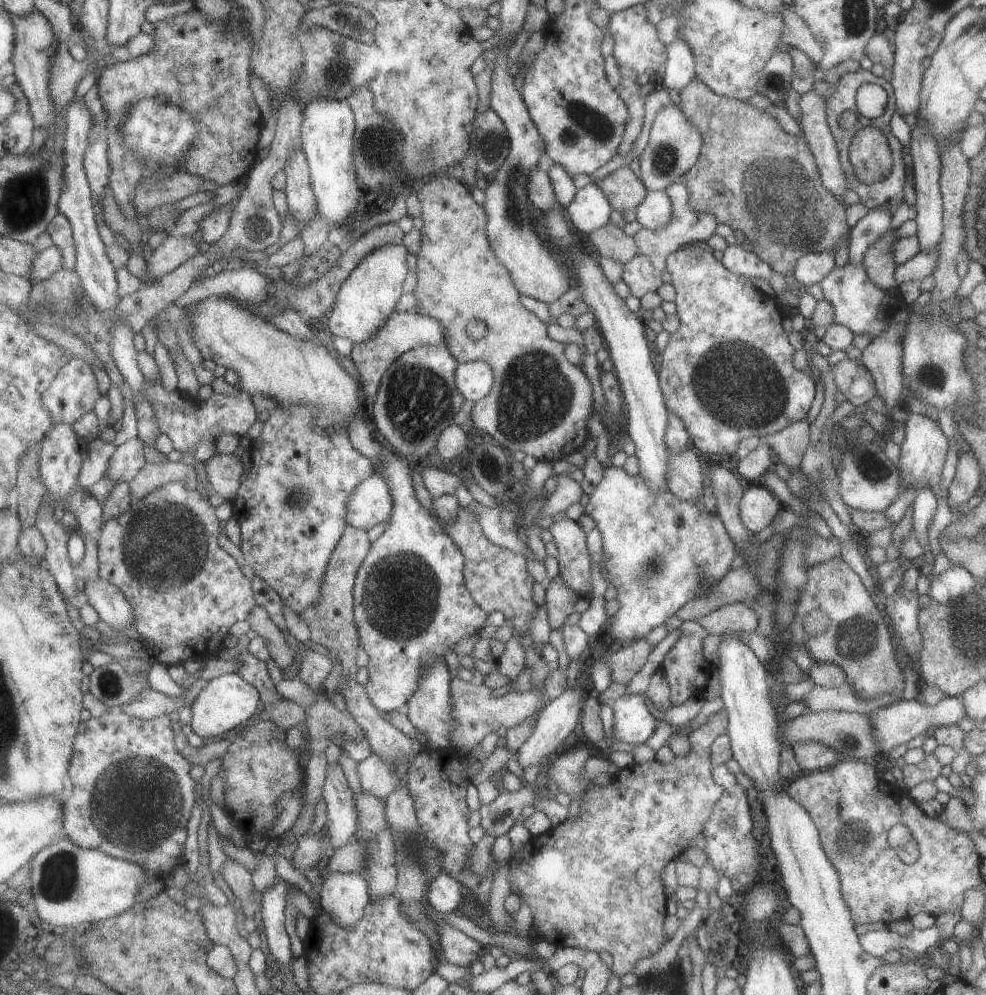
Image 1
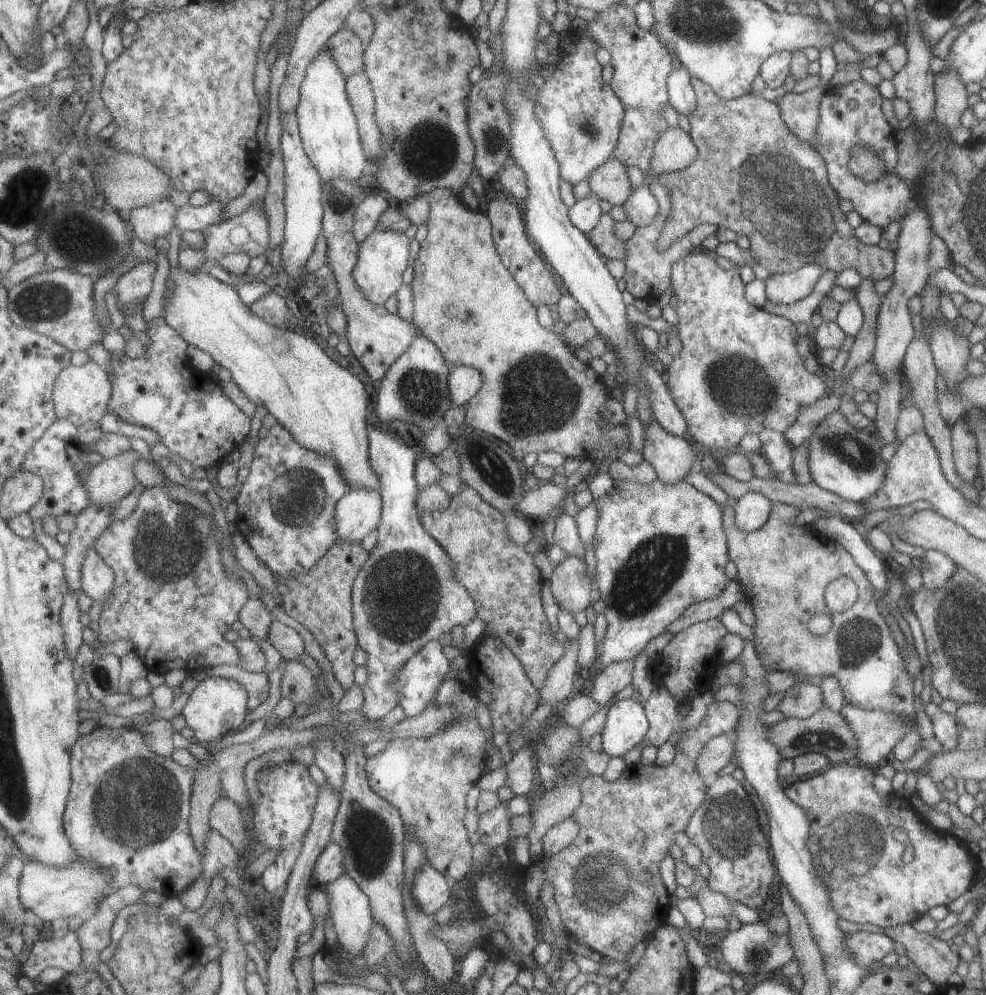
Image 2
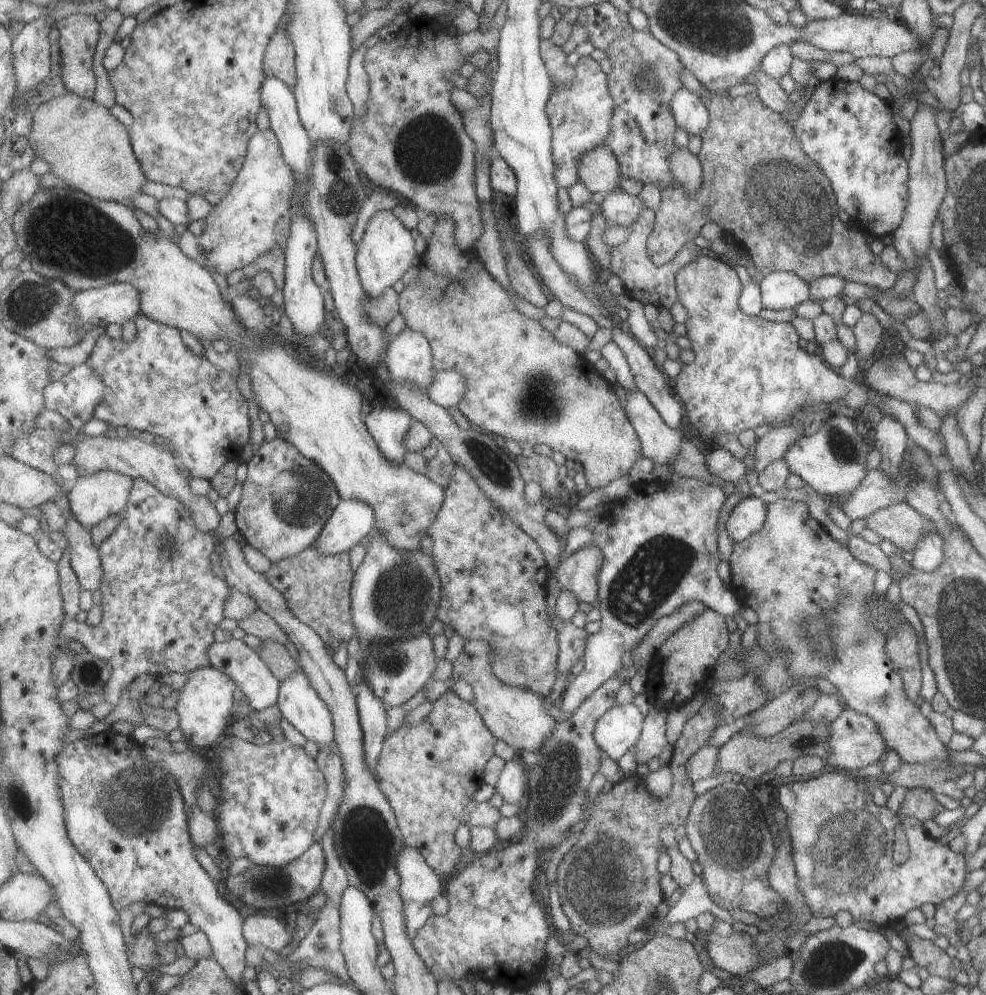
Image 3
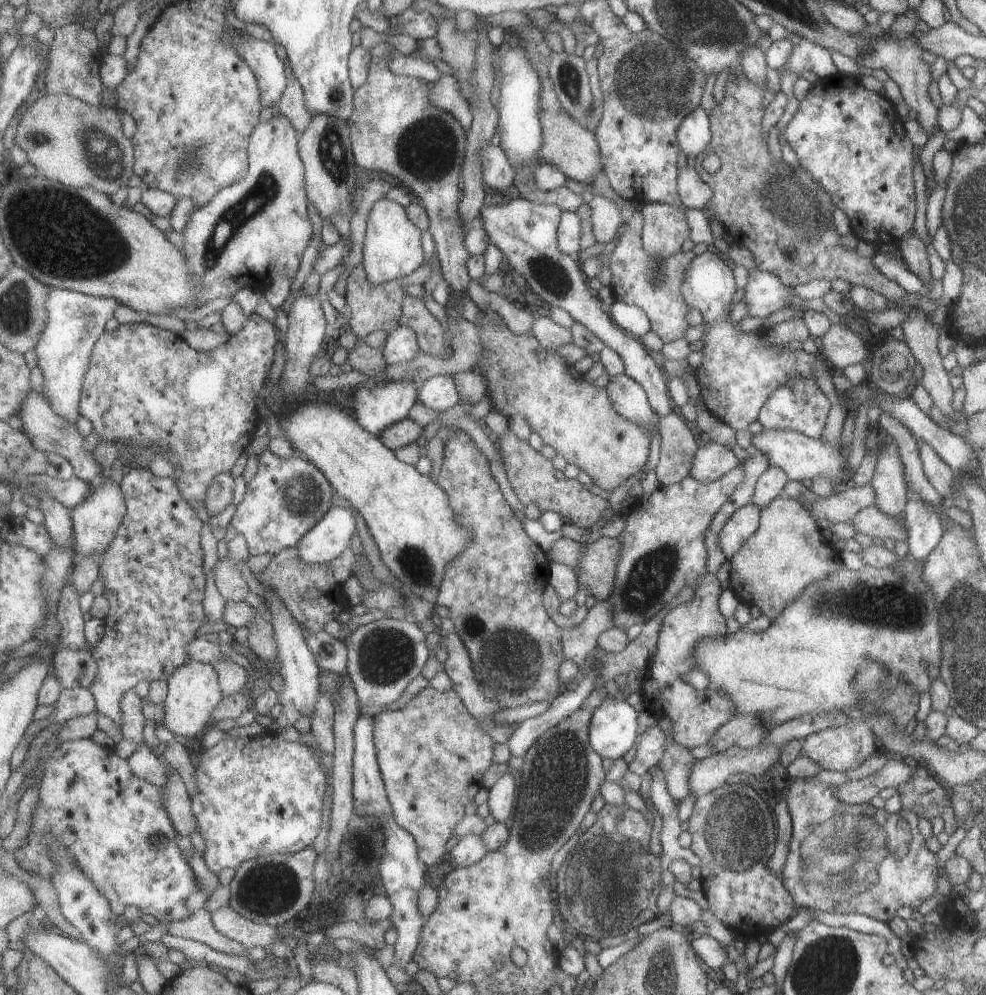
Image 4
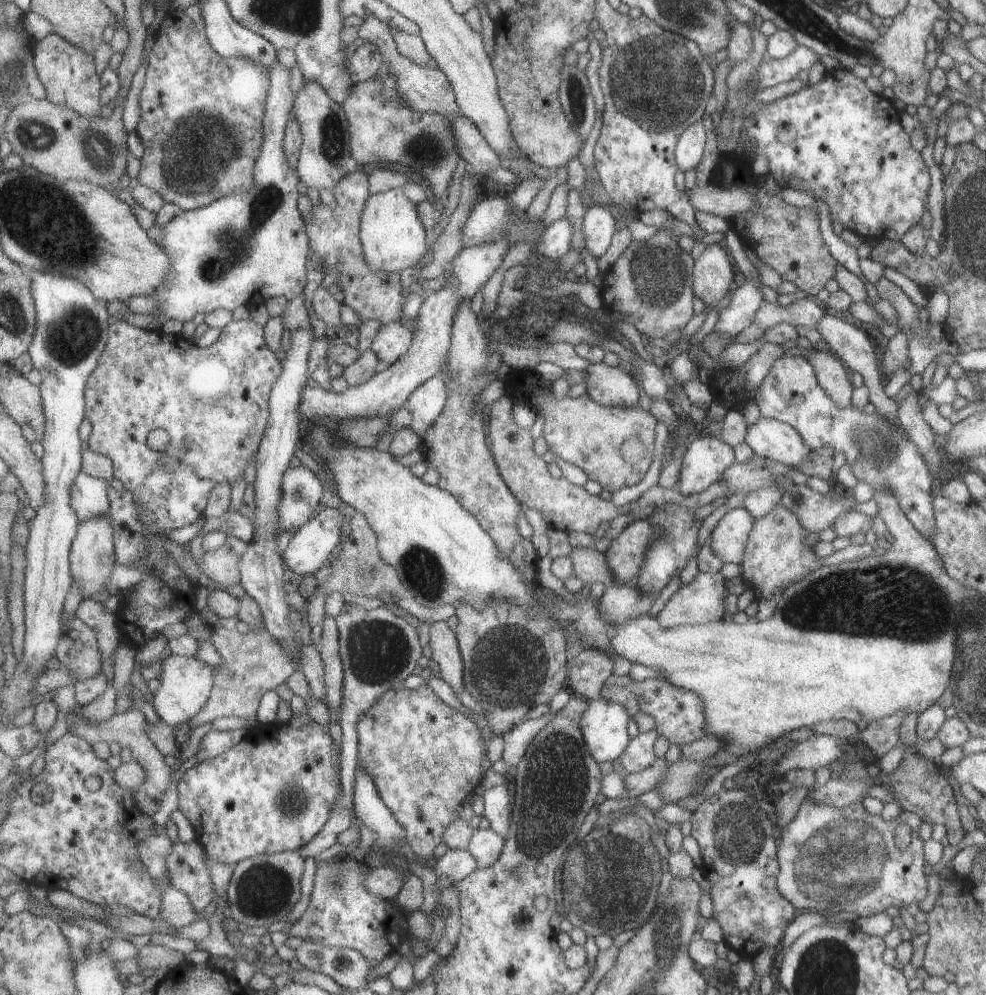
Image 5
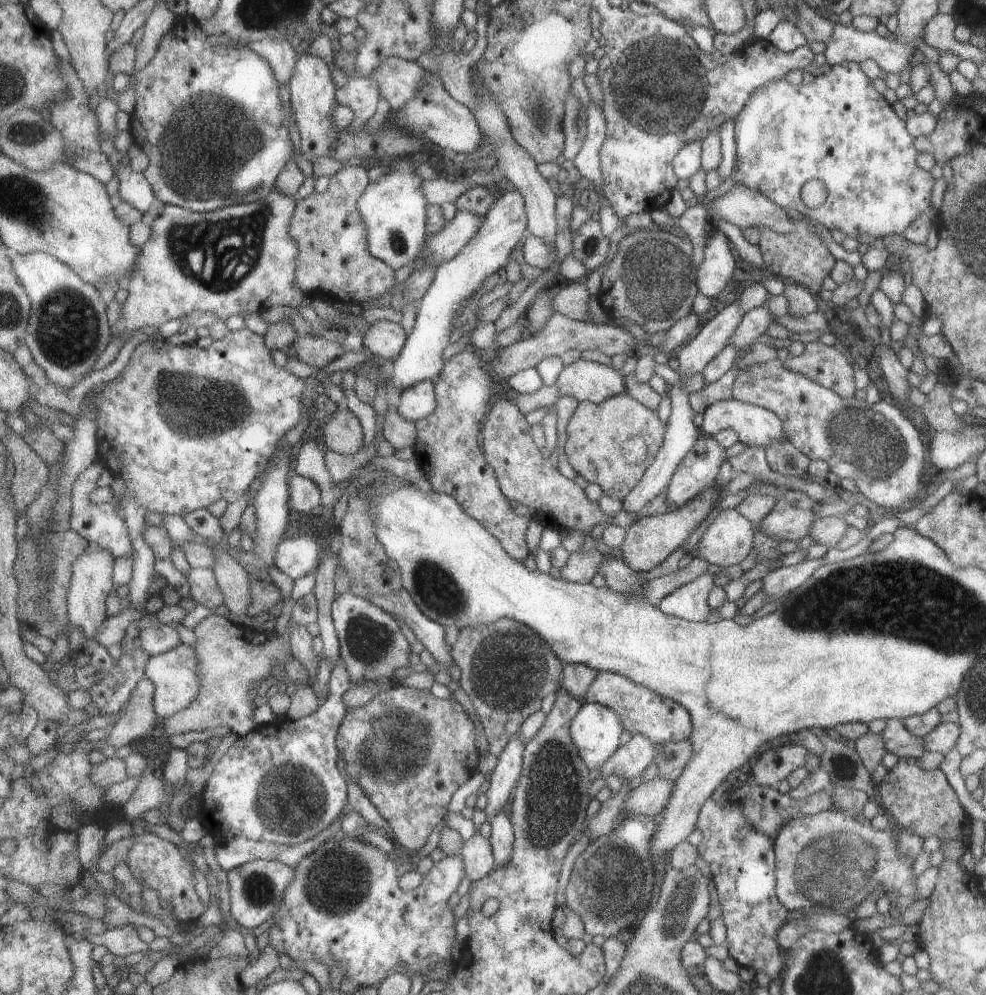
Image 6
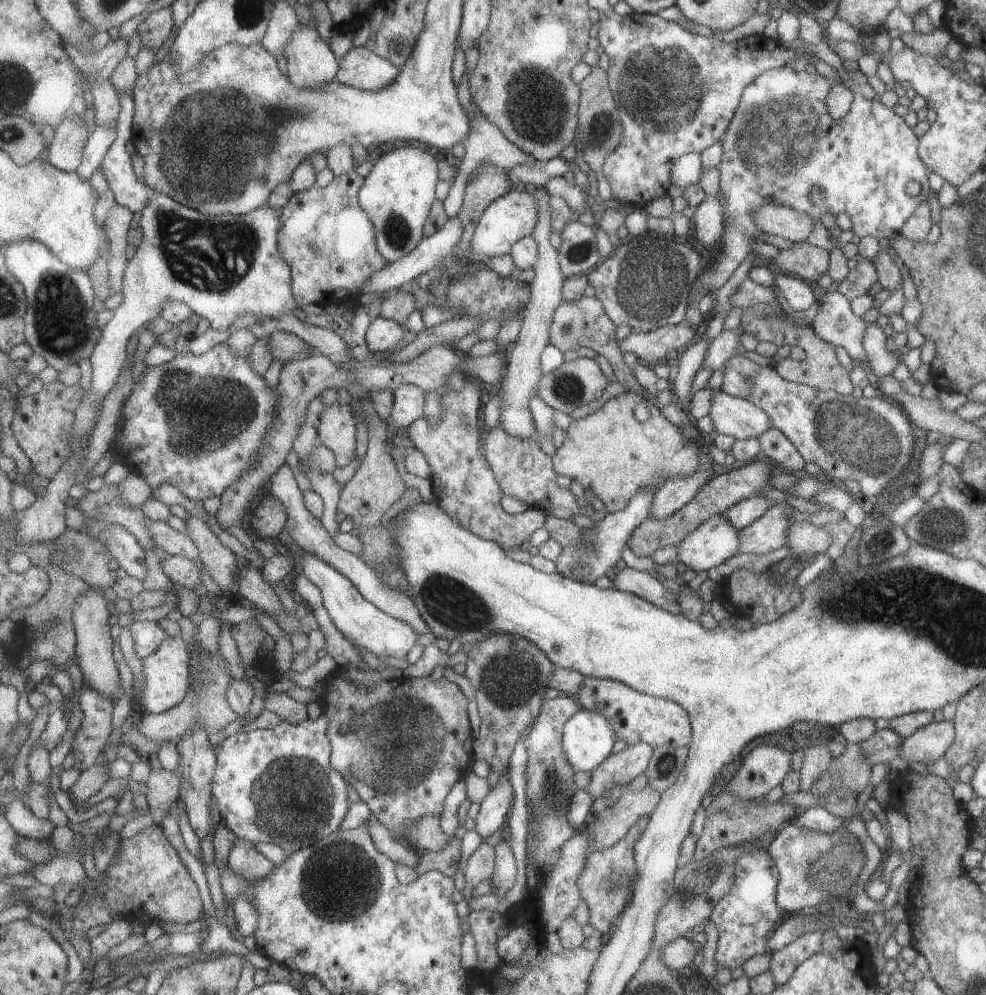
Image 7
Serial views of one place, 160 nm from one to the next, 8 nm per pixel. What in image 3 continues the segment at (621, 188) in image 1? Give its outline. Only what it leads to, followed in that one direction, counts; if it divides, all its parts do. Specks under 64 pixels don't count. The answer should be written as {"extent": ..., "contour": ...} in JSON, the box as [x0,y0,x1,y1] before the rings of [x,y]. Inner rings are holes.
{"extent":[578,144,623,196],"contour":[[[604,144],[585,153],[578,169],[580,181],[603,196],[613,193],[623,180],[618,158]]]}

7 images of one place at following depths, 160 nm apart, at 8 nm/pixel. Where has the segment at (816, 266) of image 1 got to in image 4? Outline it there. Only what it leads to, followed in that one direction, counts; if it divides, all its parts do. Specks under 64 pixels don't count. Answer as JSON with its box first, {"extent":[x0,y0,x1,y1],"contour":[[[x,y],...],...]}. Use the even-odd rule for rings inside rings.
{"extent":[744,268,793,319],"contour":[[[759,268],[749,271],[744,290],[748,314],[764,319],[788,307],[787,296],[793,295],[792,288],[784,285],[776,274]]]}

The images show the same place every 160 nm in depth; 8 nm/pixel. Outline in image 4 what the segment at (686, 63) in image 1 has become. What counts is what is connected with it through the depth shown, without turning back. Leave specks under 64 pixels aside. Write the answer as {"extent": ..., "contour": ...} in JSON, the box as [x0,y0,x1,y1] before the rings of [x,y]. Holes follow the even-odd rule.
{"extent":[678,107,712,158],"contour":[[[697,107],[684,121],[678,130],[678,141],[682,154],[697,158],[707,148],[712,139],[710,114]]]}

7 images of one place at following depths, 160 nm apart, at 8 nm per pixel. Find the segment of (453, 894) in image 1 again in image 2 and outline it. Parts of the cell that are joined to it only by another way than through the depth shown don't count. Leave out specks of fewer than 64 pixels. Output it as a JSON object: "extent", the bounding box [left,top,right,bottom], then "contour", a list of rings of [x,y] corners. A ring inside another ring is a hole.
{"extent":[413,862,454,915],"contour":[[[427,862],[421,868],[421,872],[417,874],[413,896],[427,914],[434,915],[443,906],[450,904],[454,883],[451,878],[439,872]]]}

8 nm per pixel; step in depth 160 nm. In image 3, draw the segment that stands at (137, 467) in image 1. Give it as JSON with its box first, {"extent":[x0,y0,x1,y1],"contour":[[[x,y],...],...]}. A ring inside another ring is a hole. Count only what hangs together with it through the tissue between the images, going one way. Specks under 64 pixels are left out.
{"extent":[66,470,134,529],"contour":[[[101,470],[89,476],[78,477],[69,487],[66,506],[76,520],[87,529],[102,525],[107,518],[124,513],[134,488],[134,478],[116,471]]]}

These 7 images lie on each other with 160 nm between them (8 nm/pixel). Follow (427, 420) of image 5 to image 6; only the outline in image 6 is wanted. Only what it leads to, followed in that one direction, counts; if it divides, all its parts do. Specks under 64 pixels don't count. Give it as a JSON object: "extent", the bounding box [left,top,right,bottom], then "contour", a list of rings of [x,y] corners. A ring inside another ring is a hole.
{"extent":[397,379,438,421],"contour":[[[431,379],[421,381],[399,392],[397,412],[408,421],[421,421],[429,417],[438,406],[435,384]]]}

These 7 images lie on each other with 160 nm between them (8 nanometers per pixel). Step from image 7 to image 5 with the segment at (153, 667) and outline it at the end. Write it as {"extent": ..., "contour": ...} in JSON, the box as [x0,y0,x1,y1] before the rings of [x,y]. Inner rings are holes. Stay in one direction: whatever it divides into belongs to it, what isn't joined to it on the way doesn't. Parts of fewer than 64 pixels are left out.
{"extent":[152,652,215,727],"contour":[[[171,652],[162,662],[161,686],[153,694],[152,705],[155,707],[156,714],[172,727],[188,724],[210,700],[210,694],[214,690],[215,673],[215,668],[200,658]]]}

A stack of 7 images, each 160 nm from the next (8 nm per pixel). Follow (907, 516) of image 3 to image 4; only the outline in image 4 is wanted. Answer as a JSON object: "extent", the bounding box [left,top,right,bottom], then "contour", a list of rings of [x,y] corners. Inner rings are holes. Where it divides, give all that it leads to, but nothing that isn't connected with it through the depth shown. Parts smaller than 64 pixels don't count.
{"extent":[847,505,905,541],"contour":[[[873,505],[859,509],[853,517],[847,521],[856,533],[861,533],[873,538],[891,538],[894,541],[905,540],[905,530],[901,516],[899,519],[884,515]]]}

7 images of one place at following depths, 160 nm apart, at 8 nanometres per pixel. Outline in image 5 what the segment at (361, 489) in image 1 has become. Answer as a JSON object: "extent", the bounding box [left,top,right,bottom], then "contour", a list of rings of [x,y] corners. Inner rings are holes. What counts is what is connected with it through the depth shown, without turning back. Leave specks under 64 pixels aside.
{"extent":[282,507,343,577],"contour":[[[327,507],[321,511],[294,533],[282,552],[286,568],[304,577],[314,575],[325,560],[333,559],[343,529],[343,514],[339,510]]]}

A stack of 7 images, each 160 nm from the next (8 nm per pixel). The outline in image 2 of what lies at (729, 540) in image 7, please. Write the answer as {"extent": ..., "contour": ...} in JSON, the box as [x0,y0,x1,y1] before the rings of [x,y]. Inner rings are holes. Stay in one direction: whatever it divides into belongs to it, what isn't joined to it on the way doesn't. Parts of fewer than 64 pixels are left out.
{"extent":[734,493,774,532],"contour":[[[761,493],[742,496],[734,507],[736,525],[747,532],[766,528],[773,519],[774,502]]]}

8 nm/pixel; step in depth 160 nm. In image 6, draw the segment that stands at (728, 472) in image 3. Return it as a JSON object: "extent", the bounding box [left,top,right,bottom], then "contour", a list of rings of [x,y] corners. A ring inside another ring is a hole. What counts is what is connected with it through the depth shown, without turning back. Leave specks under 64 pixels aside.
{"extent":[666,436,727,509],"contour":[[[704,436],[681,461],[666,488],[669,508],[678,509],[703,491],[715,488],[719,468],[727,459],[725,447],[714,436]]]}

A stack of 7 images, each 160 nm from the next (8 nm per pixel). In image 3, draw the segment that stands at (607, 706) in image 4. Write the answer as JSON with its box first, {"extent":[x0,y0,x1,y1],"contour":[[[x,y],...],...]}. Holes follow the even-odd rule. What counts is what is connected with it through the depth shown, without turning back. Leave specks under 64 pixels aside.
{"extent":[595,703,646,761],"contour":[[[634,703],[616,704],[598,720],[595,740],[601,750],[617,761],[636,745],[645,721],[646,716]]]}

